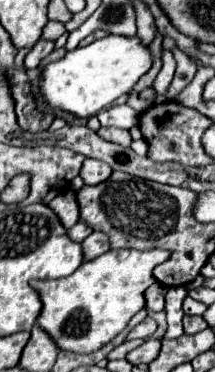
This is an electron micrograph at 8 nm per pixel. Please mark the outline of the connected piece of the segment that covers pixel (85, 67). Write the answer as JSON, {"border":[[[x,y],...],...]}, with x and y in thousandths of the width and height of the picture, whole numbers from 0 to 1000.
{"border":[[[493,97],[391,129],[363,124],[307,140],[298,156],[214,172],[186,199],[186,253],[251,296],[298,296],[363,317],[419,317],[502,290],[567,253],[595,253],[698,177],[707,145],[688,129],[651,124],[642,102]]]}

